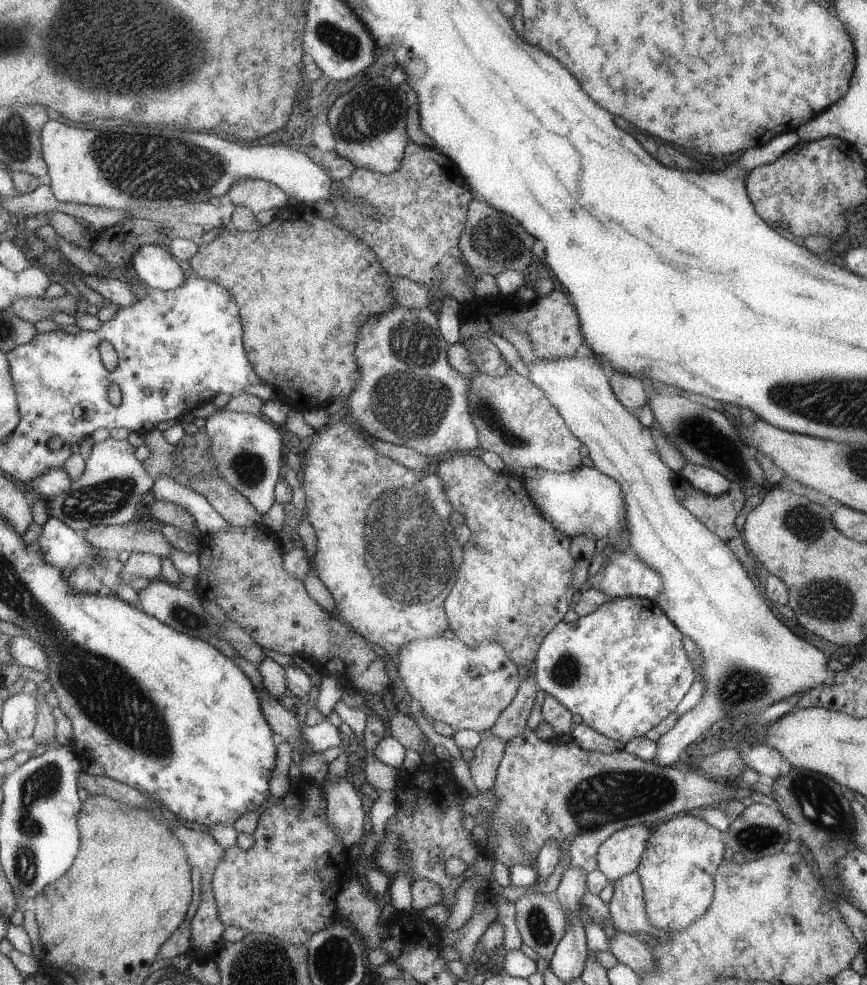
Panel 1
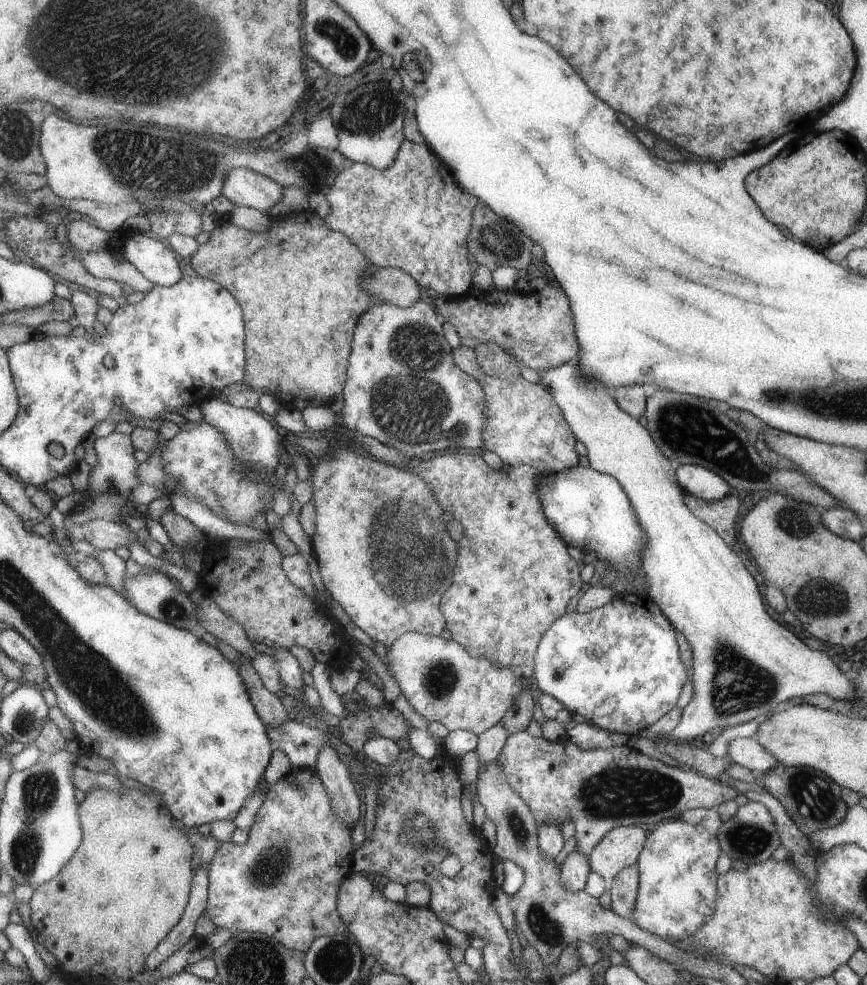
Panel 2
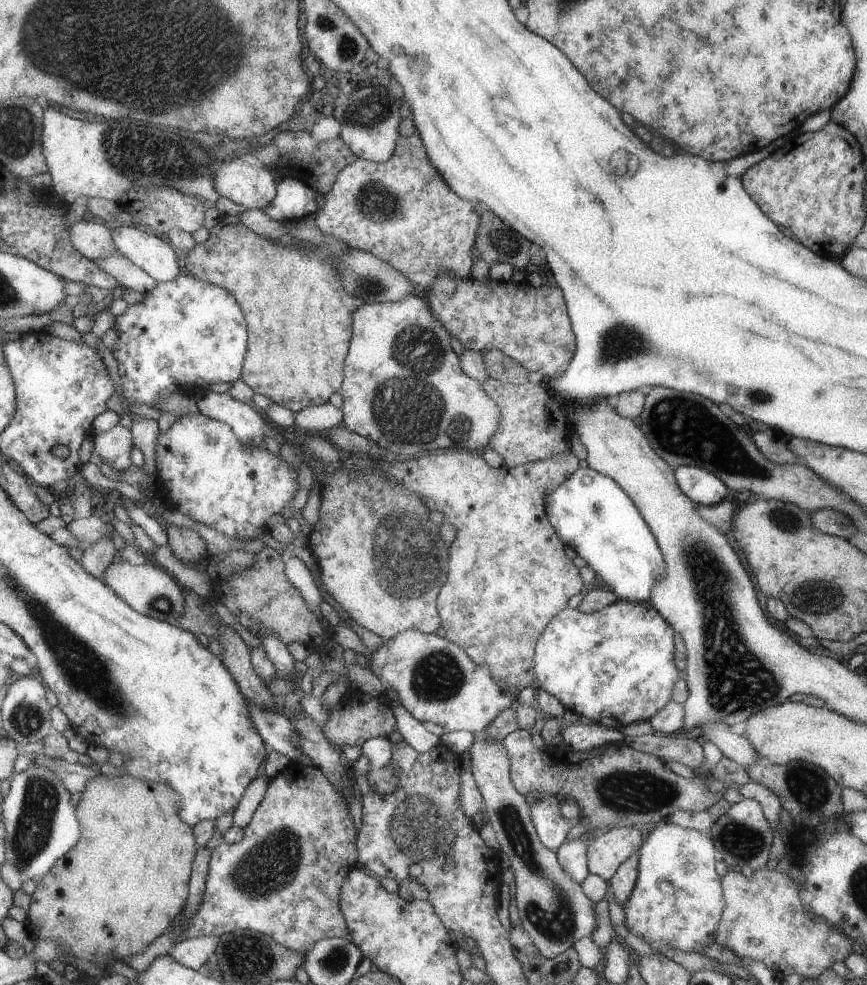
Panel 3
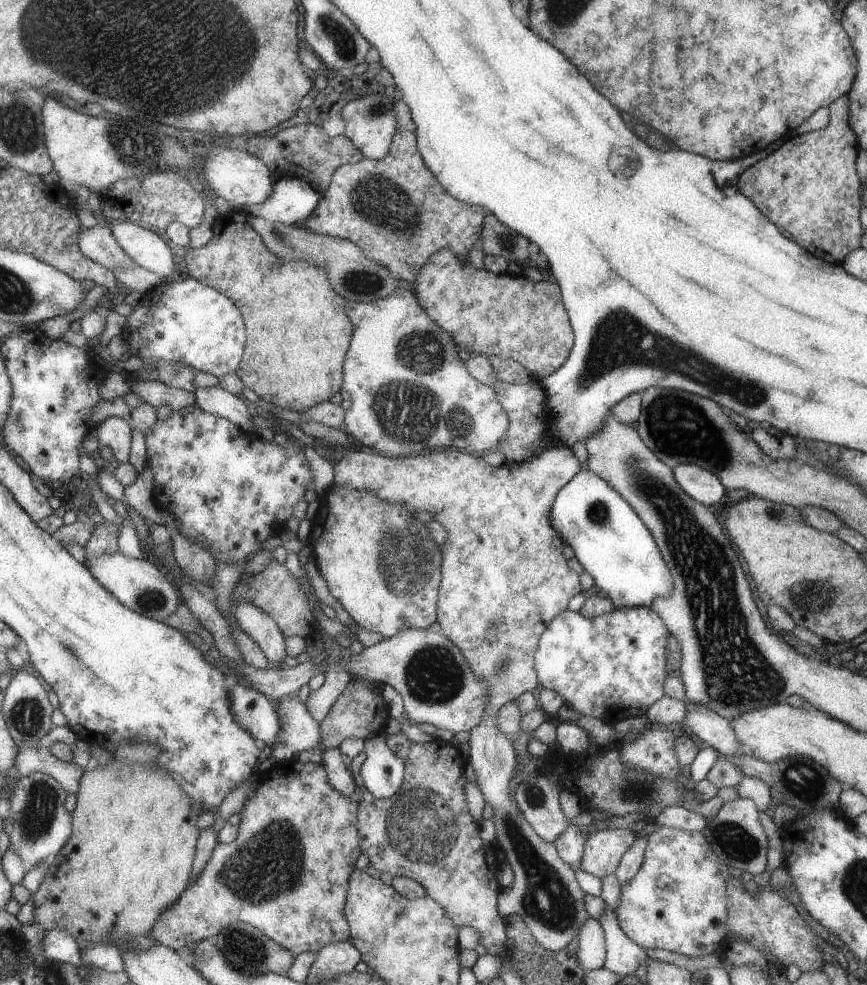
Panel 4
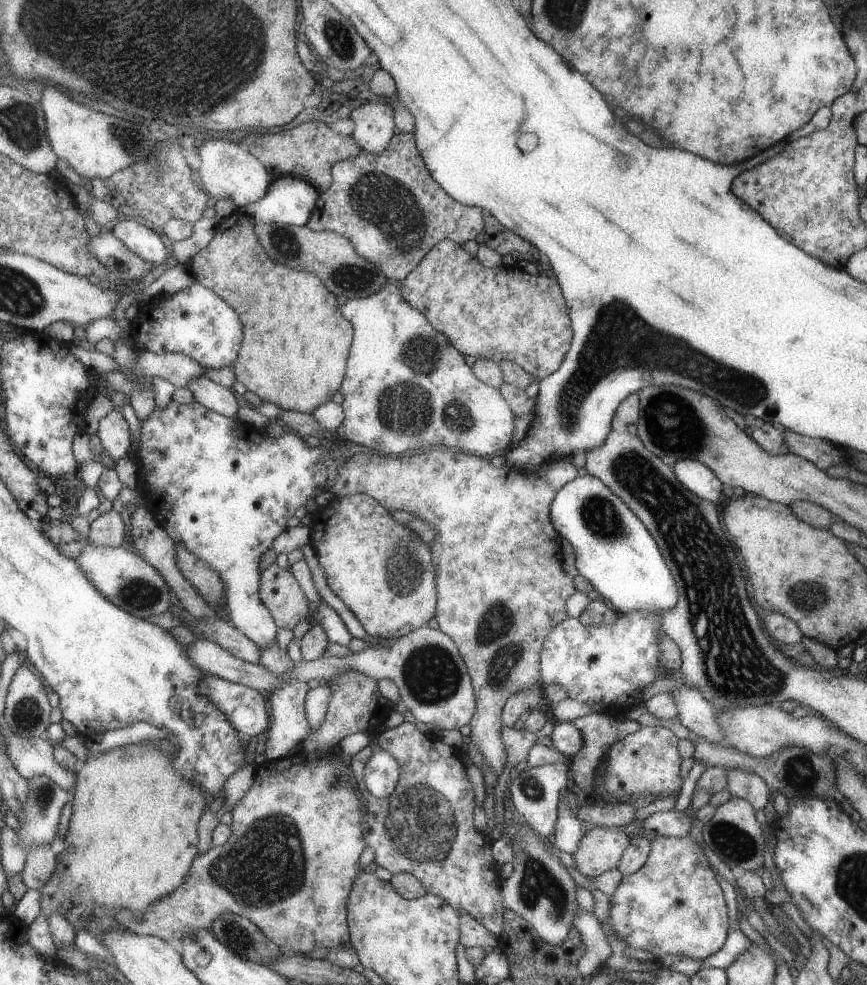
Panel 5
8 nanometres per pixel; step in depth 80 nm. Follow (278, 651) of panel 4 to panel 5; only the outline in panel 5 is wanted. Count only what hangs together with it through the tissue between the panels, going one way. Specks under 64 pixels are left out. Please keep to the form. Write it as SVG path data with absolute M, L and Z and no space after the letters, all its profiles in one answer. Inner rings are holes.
M194 400L190 404L183 405L177 404L177 402L171 402L167 408L156 408L155 414L151 414L147 420L143 422L143 434L141 436L141 448L137 451L137 456L133 458L137 464L139 464L140 473L140 485L143 487L143 502L147 504L150 512L155 516L155 519L163 523L164 528L169 532L169 535L176 544L183 542L193 554L197 554L199 558L203 558L209 566L213 566L215 570L221 574L222 582L224 582L224 590L227 596L227 608L229 609L230 621L234 626L243 634L245 634L250 640L253 640L260 648L269 648L271 644L277 642L277 632L279 632L278 624L273 619L273 614L267 609L267 606L263 604L261 596L259 596L259 590L262 590L262 572L261 558L267 550L271 550L275 540L285 530L288 530L287 524L289 520L295 516L295 512L306 504L309 504L311 500L318 501L323 494L328 494L331 486L335 484L335 478L338 478L339 470L341 466L347 462L347 456L345 454L337 454L337 452L331 452L331 450L323 450L323 448L311 448L307 444L305 437L300 437L296 432L290 434L284 434L279 438L273 438L263 429L255 428L249 424L241 423L241 420L237 420L233 417L227 417L213 410L207 409Z

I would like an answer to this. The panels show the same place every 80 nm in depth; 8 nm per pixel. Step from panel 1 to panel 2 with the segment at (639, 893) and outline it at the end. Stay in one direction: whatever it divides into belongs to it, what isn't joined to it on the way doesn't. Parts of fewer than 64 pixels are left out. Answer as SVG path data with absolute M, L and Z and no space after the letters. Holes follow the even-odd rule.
M635 864L623 867L609 881L610 909L628 919L632 913L638 887L638 868Z

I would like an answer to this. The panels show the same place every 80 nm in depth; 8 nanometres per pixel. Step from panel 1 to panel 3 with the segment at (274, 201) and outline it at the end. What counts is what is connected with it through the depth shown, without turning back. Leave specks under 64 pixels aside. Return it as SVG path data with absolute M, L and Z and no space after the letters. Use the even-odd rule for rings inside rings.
M224 155L214 178L220 196L247 209L268 207L278 193L278 180L274 174L250 157Z

